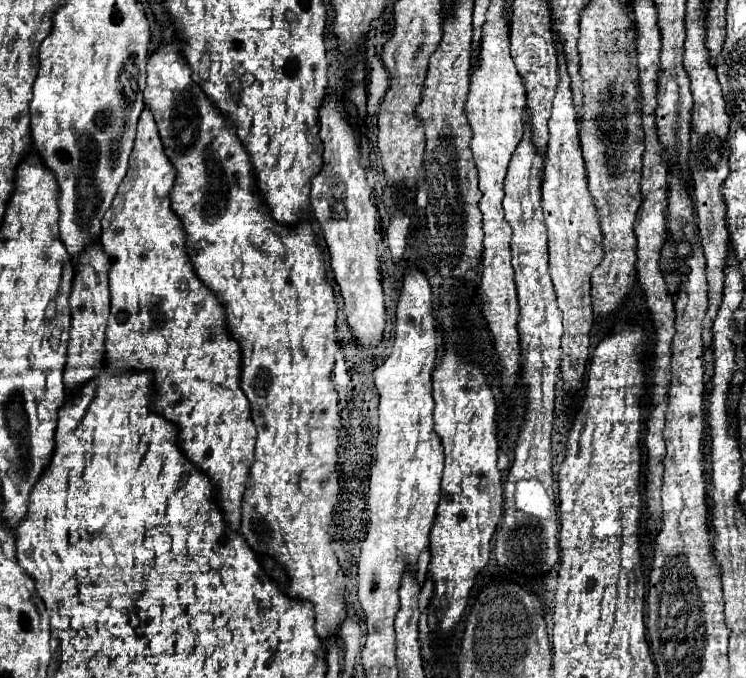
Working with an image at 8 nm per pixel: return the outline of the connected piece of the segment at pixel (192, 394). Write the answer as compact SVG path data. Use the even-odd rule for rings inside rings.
M148 105L144 107L134 149L128 161L128 173L118 187L118 193L102 219L100 243L110 259L110 289L112 311L106 329L106 361L110 371L132 369L152 371L158 393L156 407L160 415L176 423L180 429L180 445L186 457L204 471L216 485L216 499L232 529L240 527L240 501L246 489L248 471L254 463L256 427L250 413L250 403L240 389L242 349L228 333L226 309L196 275L186 251L186 231L182 219L170 205L170 189L176 181L176 169L166 157L160 133Z

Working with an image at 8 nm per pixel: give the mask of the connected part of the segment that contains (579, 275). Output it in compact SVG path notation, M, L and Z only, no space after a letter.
M554 35L558 51L558 85L552 103L552 117L548 121L550 139L546 149L546 169L542 181L542 205L548 229L548 251L550 251L550 275L556 287L558 307L562 311L564 335L562 335L562 379L564 391L578 391L582 387L582 377L586 363L590 359L590 329L594 325L592 295L590 295L590 275L594 267L602 261L602 231L600 215L588 191L588 179L584 169L584 159L578 141L576 107L572 101L570 77L566 73L566 57L562 51L560 35Z

